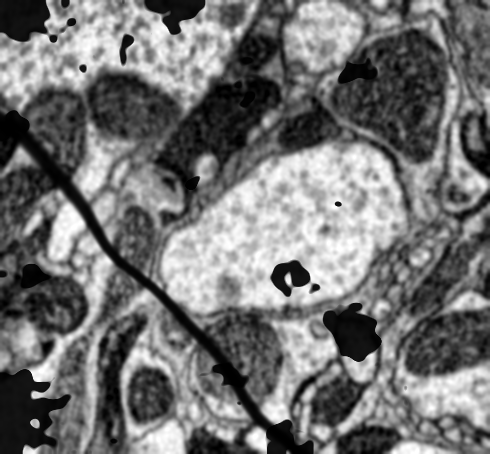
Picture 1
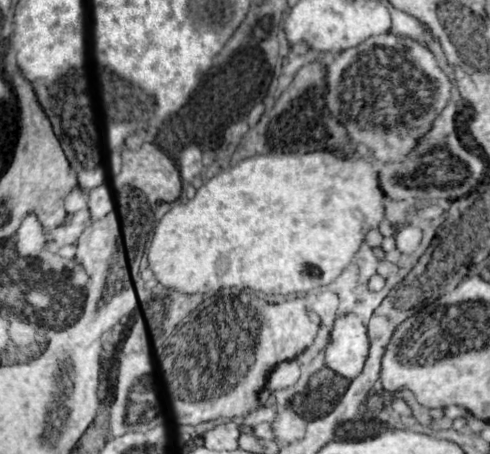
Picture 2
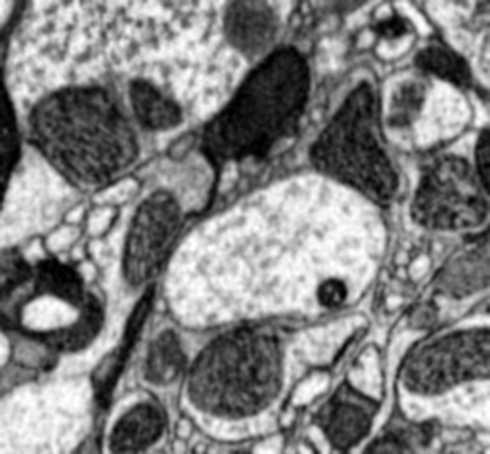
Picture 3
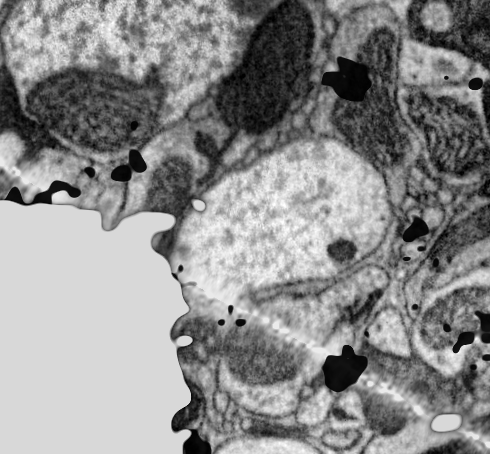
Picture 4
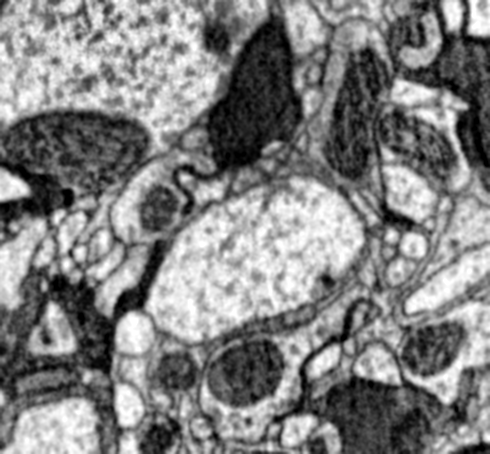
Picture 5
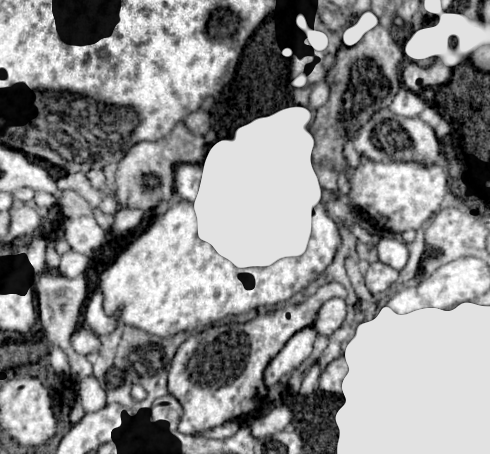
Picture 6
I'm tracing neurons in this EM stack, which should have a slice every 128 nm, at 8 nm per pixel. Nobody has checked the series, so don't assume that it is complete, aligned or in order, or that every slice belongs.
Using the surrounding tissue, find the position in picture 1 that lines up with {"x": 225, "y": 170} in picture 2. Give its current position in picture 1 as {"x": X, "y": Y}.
{"x": 241, "y": 175}

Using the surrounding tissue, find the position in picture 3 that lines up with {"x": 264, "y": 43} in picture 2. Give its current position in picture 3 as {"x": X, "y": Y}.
{"x": 302, "y": 64}

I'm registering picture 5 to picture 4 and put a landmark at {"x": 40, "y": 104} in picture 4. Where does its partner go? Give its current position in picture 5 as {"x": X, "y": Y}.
{"x": 27, "y": 140}

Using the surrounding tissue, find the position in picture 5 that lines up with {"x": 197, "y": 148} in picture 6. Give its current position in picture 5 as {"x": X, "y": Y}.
{"x": 203, "y": 160}

